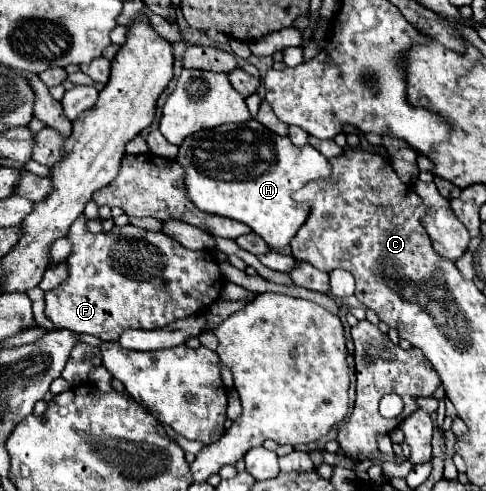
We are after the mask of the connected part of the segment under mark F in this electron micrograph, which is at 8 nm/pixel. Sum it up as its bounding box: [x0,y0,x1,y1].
[44,218,224,340]

